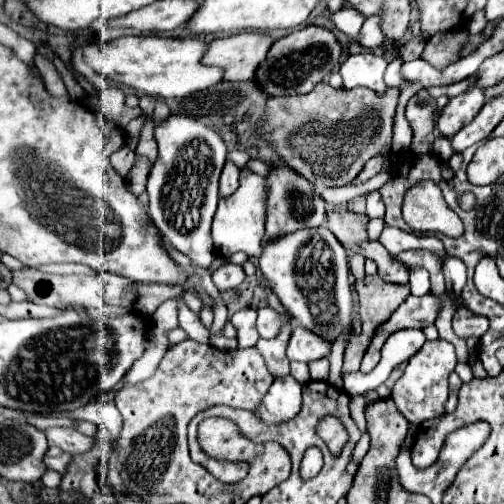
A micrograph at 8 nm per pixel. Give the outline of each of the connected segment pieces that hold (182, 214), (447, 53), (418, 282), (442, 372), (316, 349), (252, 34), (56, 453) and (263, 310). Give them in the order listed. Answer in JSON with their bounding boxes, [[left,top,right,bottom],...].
[[146,115,228,267],[422,29,468,69],[410,267,430,295],[392,339,456,425],[286,325,332,363],[204,31,270,81],[44,447,70,473],[256,307,282,339]]

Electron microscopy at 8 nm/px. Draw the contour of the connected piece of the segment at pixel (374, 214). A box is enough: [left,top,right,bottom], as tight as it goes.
[366,191,384,219]

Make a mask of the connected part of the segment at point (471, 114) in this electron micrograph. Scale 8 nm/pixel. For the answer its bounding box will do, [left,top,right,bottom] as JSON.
[436,87,486,137]

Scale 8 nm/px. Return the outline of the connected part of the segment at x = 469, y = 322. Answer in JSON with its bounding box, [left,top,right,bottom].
[452,309,490,339]

